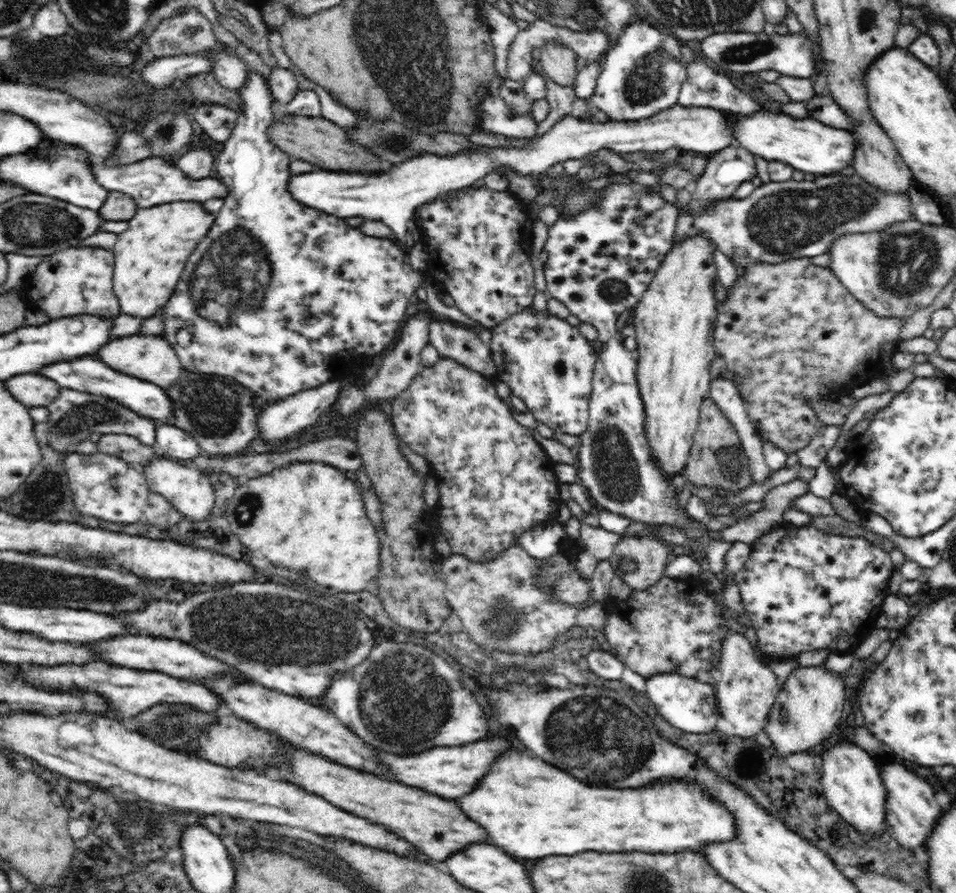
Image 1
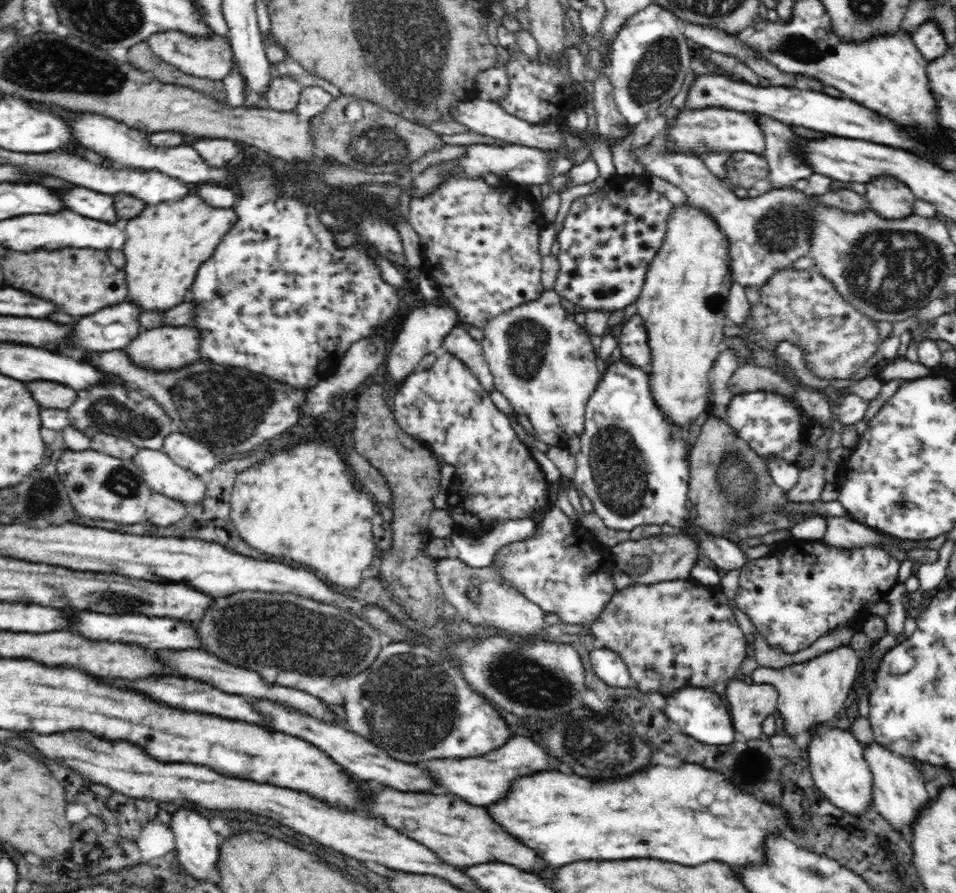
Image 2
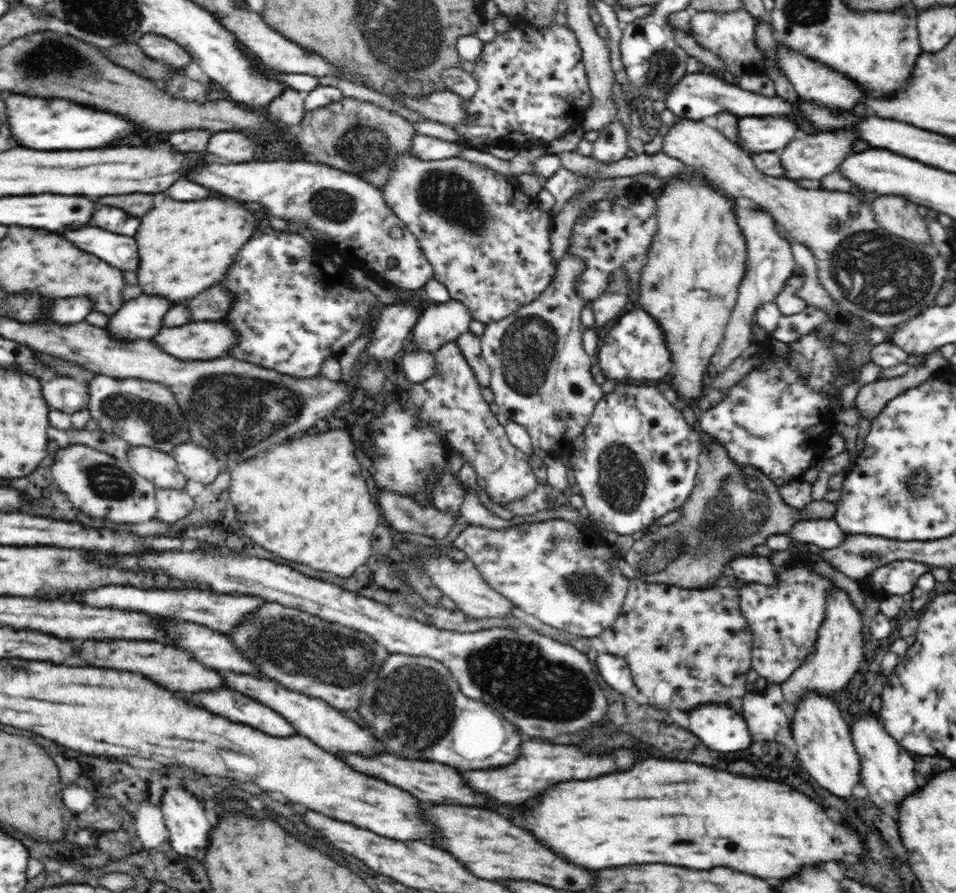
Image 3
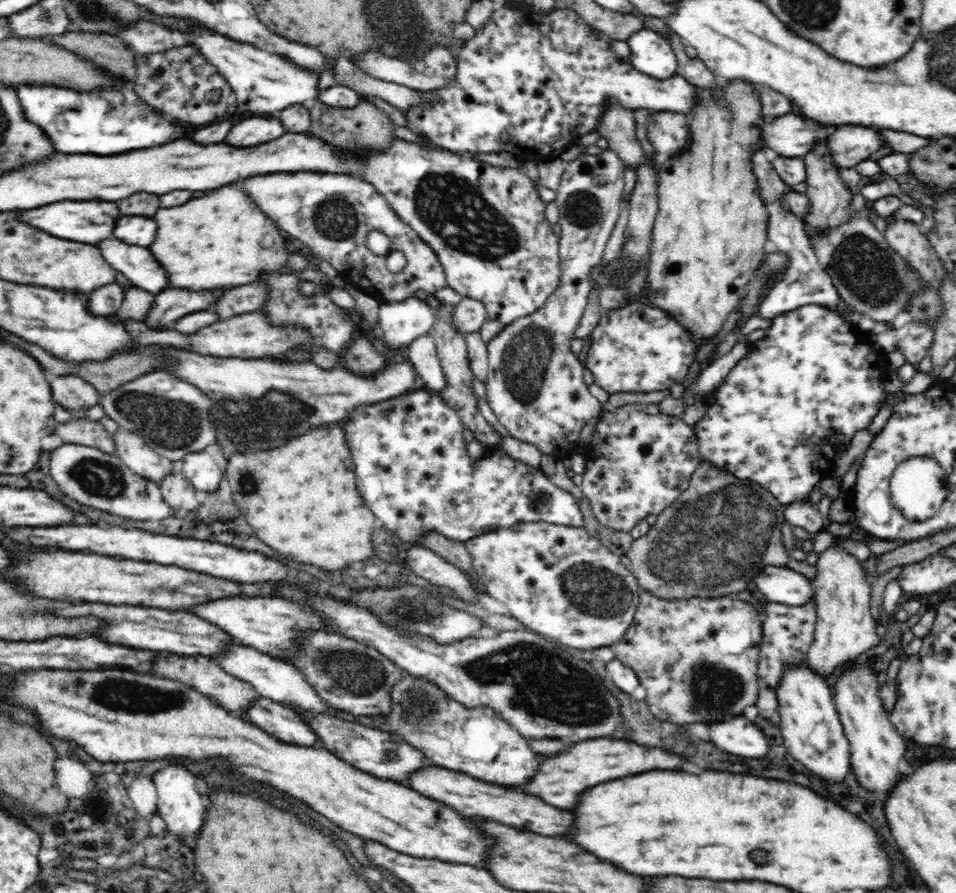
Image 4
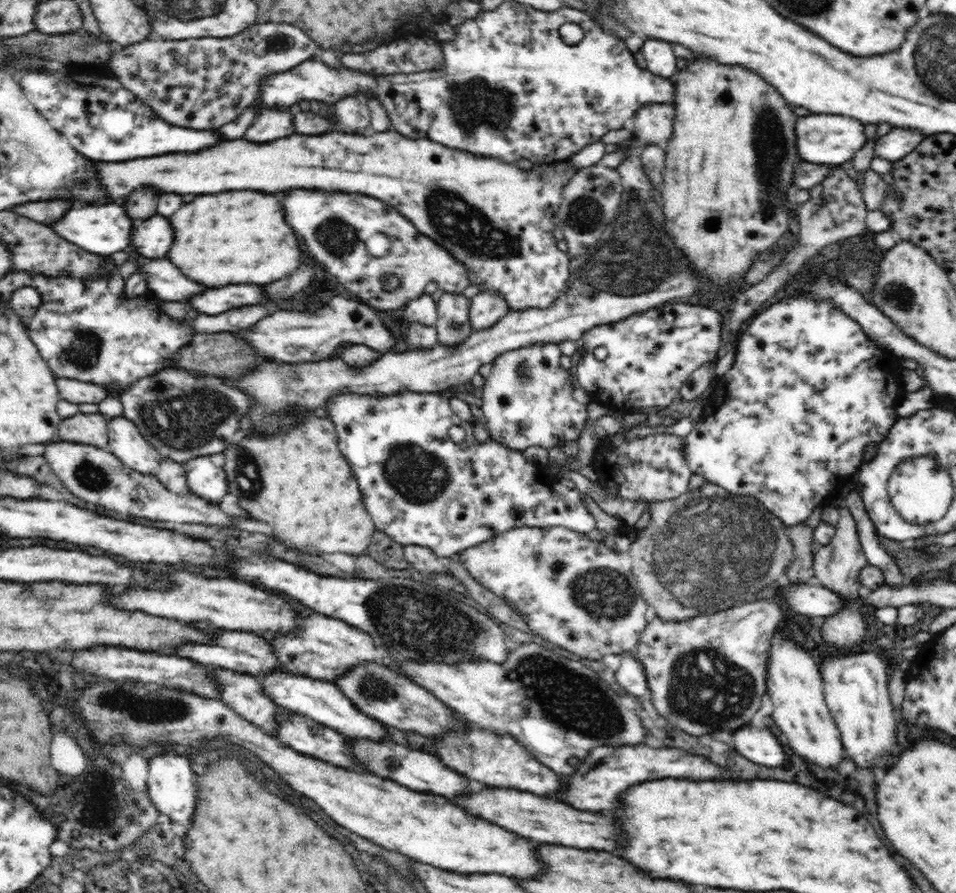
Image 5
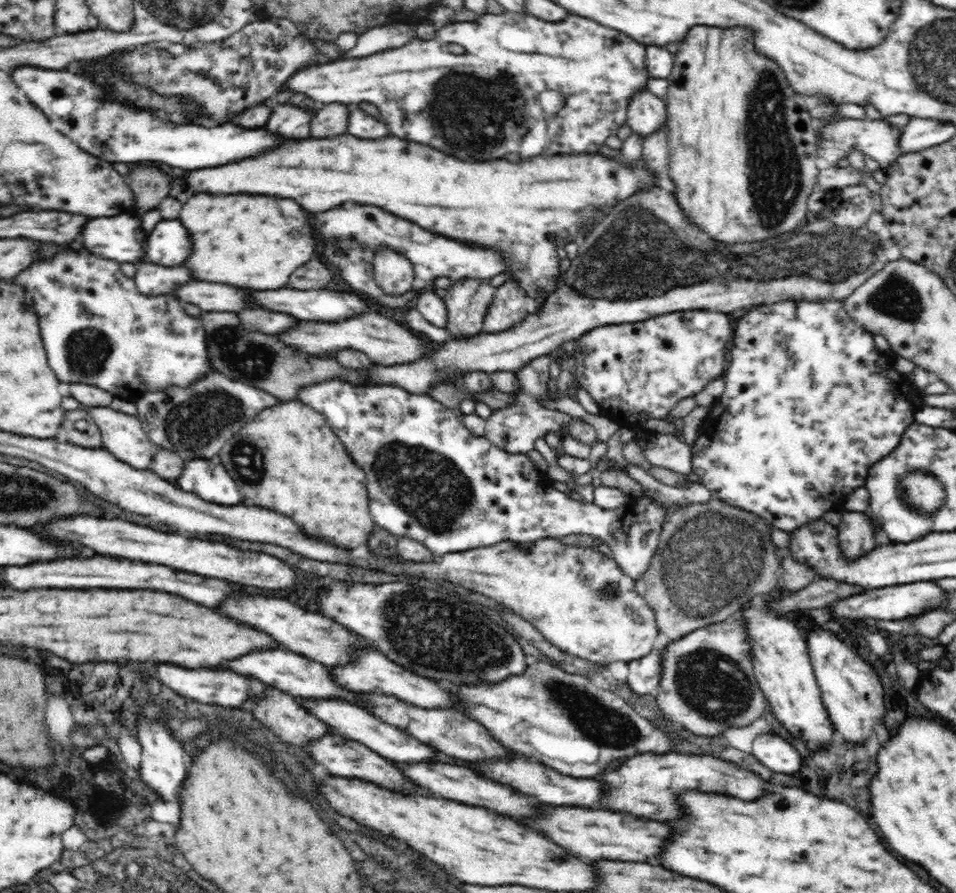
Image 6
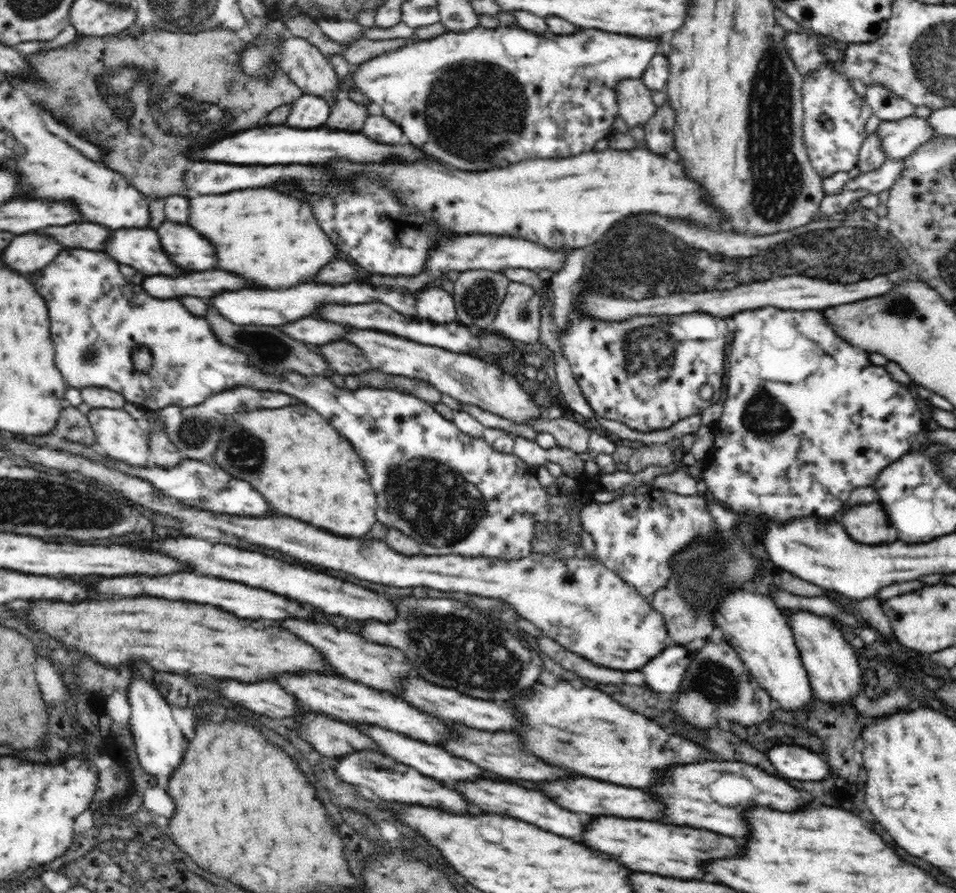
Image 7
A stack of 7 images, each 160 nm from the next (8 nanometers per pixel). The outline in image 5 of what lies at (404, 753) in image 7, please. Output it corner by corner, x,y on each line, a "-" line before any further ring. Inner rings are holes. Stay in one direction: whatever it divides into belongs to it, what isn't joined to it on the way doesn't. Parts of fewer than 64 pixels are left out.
281,670
270,672
270,674
260,674
256,678
262,683
264,693
277,705
333,728
347,738
373,740
374,742
390,739
390,735
386,733
386,726
379,720
370,718
365,712
360,711
334,683
314,680
302,674
281,672

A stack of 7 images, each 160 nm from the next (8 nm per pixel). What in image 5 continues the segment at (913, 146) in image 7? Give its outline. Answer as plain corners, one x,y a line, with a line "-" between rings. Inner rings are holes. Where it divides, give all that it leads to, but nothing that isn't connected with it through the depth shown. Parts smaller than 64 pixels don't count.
842,115
798,116
796,120
796,141
798,155
804,161
814,164
836,165
850,160
856,152
867,144
864,123
858,119

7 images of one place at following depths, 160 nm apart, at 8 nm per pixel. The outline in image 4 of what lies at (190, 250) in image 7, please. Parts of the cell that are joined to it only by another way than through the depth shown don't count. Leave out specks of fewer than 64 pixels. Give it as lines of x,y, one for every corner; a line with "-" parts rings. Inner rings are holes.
122,216
112,230
113,236
126,244
135,244
148,249
156,238
156,222
144,216

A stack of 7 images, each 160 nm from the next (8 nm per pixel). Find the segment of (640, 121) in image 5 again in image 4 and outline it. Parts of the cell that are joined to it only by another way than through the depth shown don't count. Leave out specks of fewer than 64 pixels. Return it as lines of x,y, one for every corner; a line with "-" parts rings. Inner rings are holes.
653,111
647,116
647,139
656,153
682,154
688,148
689,115
672,111

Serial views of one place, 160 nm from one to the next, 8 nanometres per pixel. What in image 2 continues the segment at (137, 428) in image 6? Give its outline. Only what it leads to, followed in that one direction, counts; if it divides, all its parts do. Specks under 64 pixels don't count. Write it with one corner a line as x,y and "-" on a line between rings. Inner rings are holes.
141,448
132,459
153,492
162,493
187,506
203,501
206,477
178,466
162,450

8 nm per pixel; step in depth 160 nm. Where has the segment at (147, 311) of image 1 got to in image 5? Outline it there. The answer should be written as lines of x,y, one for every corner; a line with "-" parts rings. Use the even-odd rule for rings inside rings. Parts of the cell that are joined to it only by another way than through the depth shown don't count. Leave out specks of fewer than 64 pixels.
222,192
198,196
170,216
174,244
170,262
190,280
208,288
228,284
270,284
300,266
300,242
284,220
282,198
260,192

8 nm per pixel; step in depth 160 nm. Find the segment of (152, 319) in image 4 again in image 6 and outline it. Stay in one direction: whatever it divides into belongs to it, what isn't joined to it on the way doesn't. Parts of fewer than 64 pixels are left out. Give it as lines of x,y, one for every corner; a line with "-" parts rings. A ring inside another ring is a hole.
276,290
276,292
254,292
254,300
262,308
290,314
298,320
316,320
316,322
338,322
338,320
348,320
354,316
360,316
364,312
376,311
368,306
364,300
354,294
344,294
344,292
334,292
334,290

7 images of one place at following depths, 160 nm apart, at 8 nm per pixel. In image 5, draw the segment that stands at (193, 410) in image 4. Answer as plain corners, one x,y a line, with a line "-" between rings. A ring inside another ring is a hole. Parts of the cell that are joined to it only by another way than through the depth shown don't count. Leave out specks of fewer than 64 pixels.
178,368
142,378
118,398
124,407
122,416
138,427
162,458
179,463
223,452
238,430
236,420
242,420
252,404
252,397
246,391
226,385
219,377

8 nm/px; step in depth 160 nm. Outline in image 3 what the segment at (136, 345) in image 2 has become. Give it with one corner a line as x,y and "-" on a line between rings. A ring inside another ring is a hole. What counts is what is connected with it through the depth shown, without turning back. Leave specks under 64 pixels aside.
191,320
182,326
163,326
152,341
179,360
213,360
228,356
238,333
224,321

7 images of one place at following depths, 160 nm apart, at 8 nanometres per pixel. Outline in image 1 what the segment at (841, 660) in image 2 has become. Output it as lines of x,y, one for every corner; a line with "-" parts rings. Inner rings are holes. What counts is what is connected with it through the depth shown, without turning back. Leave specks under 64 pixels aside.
822,665
819,667
799,666
788,675
782,688
778,691
776,702
770,708
769,719
763,729
772,741
776,754
786,756
799,752
816,752
828,743
828,738
837,727
842,710
844,710
844,702
846,702
844,677
843,674
828,671

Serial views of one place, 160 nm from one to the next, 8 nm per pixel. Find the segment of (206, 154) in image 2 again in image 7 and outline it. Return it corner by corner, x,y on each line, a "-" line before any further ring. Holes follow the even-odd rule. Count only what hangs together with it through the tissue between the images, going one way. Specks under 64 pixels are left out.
304,94
290,108
286,125
299,129
315,129
324,125
328,114
330,106
322,97

